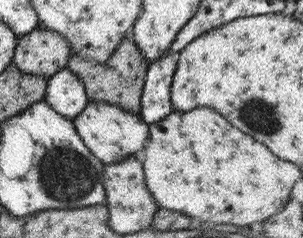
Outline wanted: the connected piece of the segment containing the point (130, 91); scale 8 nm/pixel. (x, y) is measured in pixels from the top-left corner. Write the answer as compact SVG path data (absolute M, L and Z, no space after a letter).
M125 37L105 63L91 63L79 55L71 54L65 68L69 69L84 85L89 101L115 105L123 109L125 113L140 115L140 95L148 65L149 63L143 59L143 55L138 51L132 38Z

